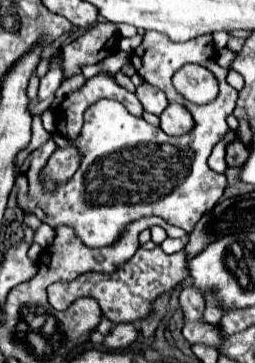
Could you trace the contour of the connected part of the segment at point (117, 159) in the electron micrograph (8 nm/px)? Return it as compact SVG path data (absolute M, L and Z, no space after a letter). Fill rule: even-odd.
M146 31L144 43L138 51L134 51L134 55L140 57L144 79L160 79L160 83L172 83L174 73L182 65L198 63L216 75L220 93L212 103L206 105L186 101L186 105L192 105L192 117L196 121L196 127L181 137L166 135L159 127L150 125L142 117L130 114L118 101L102 99L94 103L84 113L82 135L76 143L82 153L80 169L72 179L56 185L54 189L44 187L42 169L48 161L48 153L54 153L56 143L48 139L28 155L16 177L18 207L22 211L34 213L42 223L48 223L50 227L74 227L76 235L88 247L112 245L128 223L148 215L158 215L170 225L192 231L200 217L218 203L226 187L226 177L214 173L208 167L206 159L212 153L212 147L222 141L224 135L230 131L226 117L232 115L236 107L238 91L226 83L228 69L216 63L212 37L202 35L186 43L174 43L158 31ZM24 177L26 189L22 187Z

